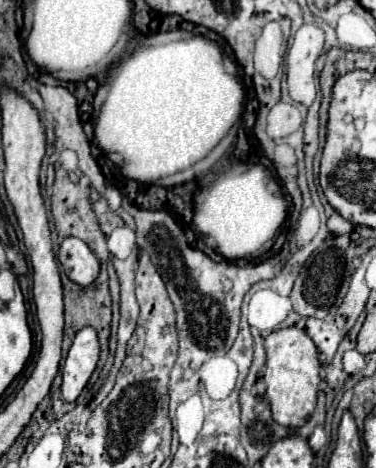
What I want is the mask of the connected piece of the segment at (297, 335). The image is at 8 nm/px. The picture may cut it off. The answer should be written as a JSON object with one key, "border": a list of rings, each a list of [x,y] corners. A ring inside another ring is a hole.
{"border":[[[285,327],[273,331],[265,339],[267,363],[263,369],[263,381],[267,385],[267,399],[271,403],[273,419],[289,429],[299,429],[315,411],[315,399],[321,385],[321,361],[311,337],[297,327]]]}

